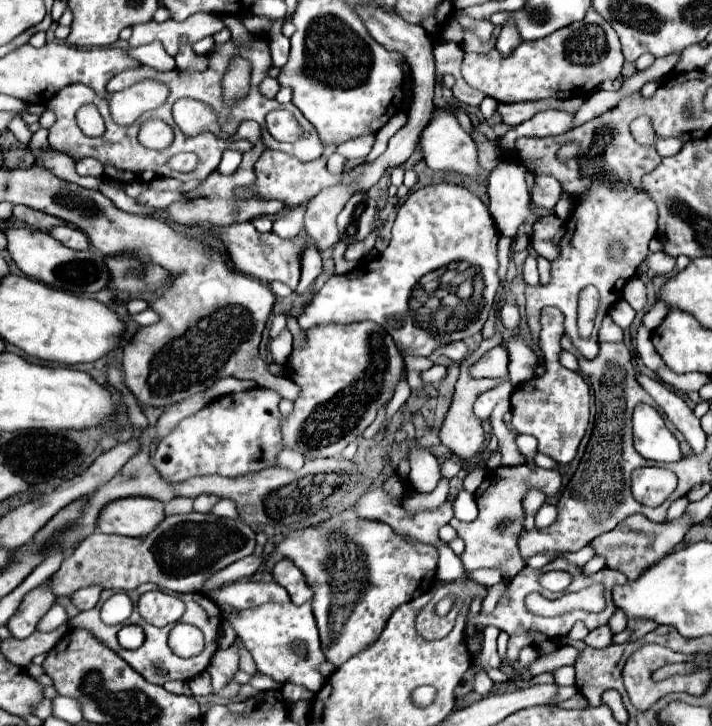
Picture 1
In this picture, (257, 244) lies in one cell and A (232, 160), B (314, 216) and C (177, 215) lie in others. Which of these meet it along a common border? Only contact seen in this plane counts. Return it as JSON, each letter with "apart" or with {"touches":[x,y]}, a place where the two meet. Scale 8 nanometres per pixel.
{"A":"apart","B":{"touches":[309,237]},"C":{"touches":[233,222]}}

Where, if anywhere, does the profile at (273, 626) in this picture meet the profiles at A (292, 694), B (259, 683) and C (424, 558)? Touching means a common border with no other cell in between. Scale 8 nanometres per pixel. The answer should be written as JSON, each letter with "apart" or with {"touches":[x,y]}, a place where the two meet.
{"A":{"touches":[302,686]},"B":{"touches":[271,677]},"C":{"touches":[318,630]}}

